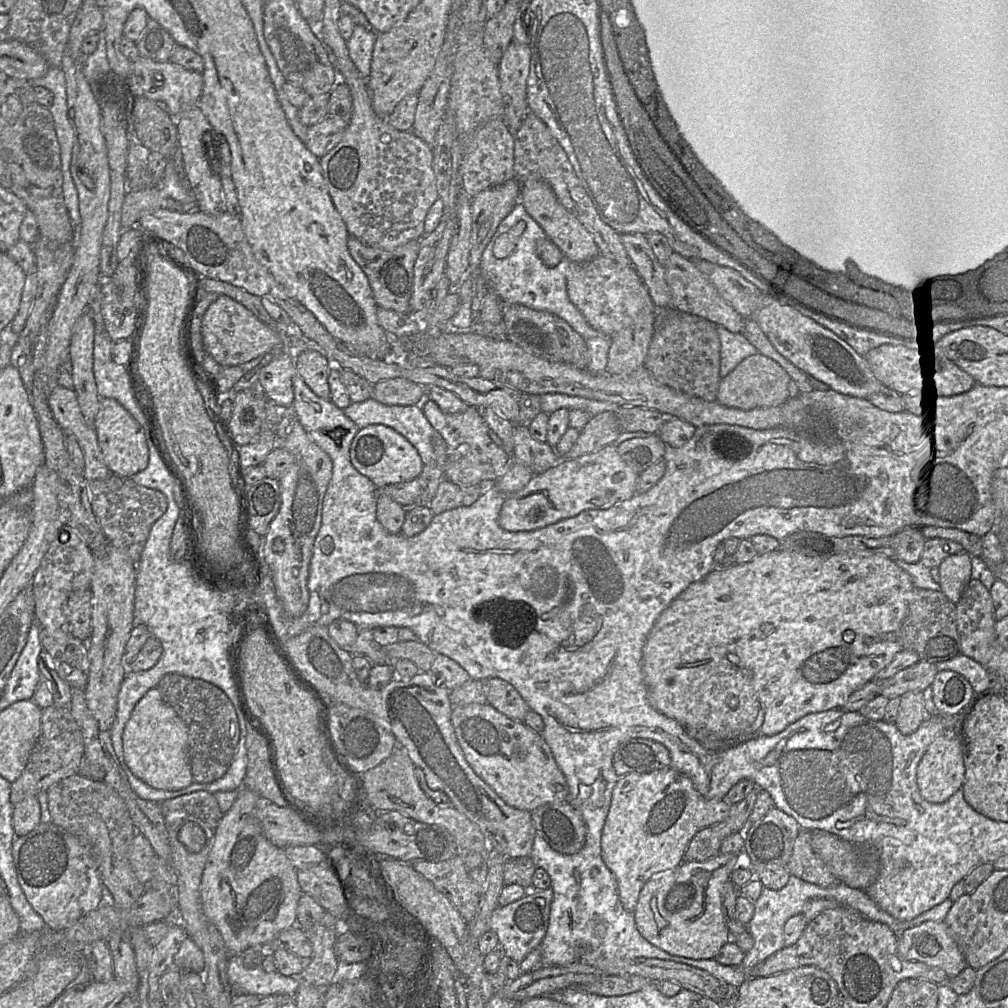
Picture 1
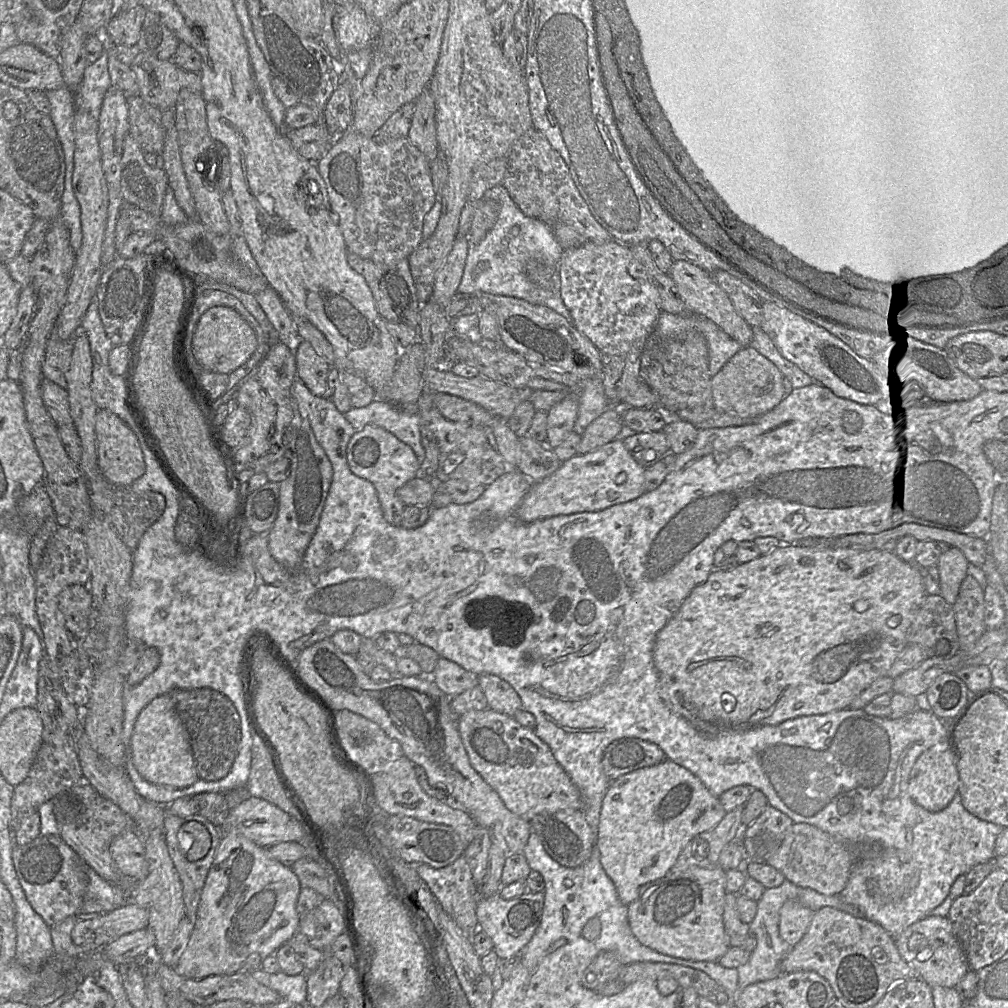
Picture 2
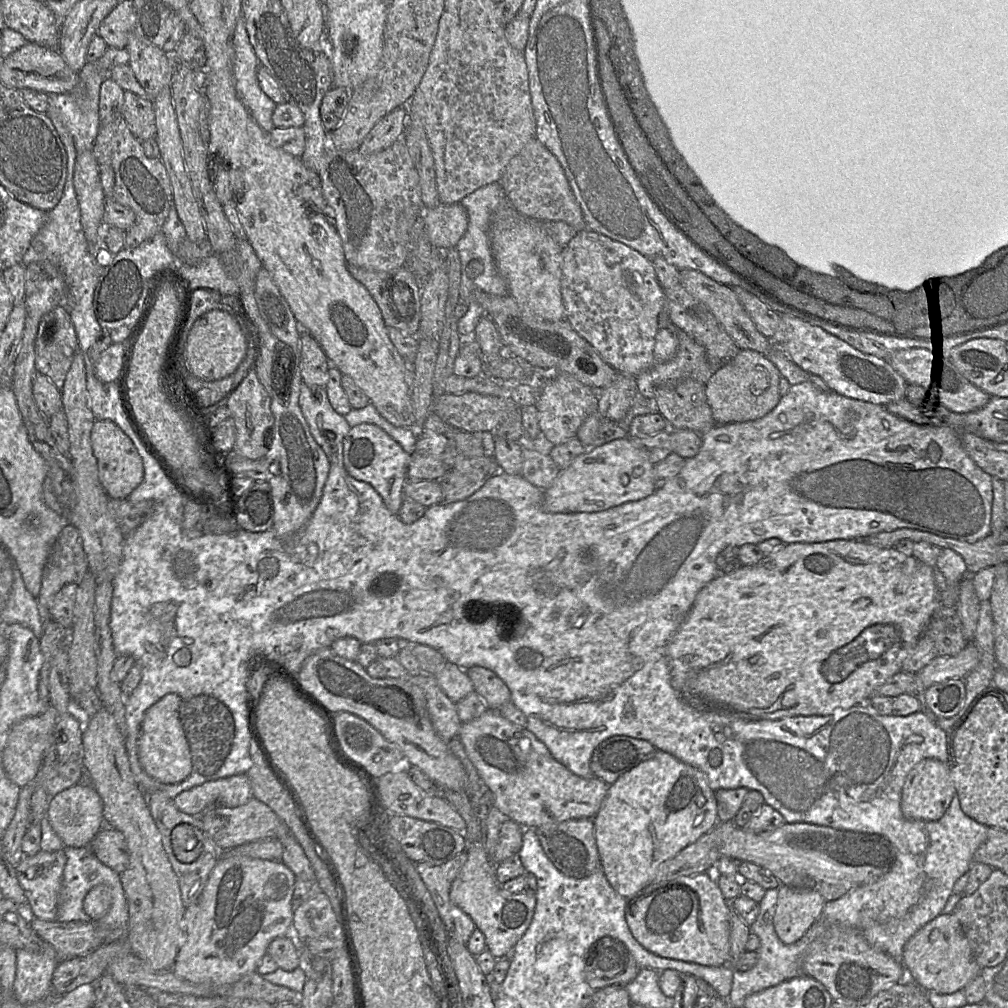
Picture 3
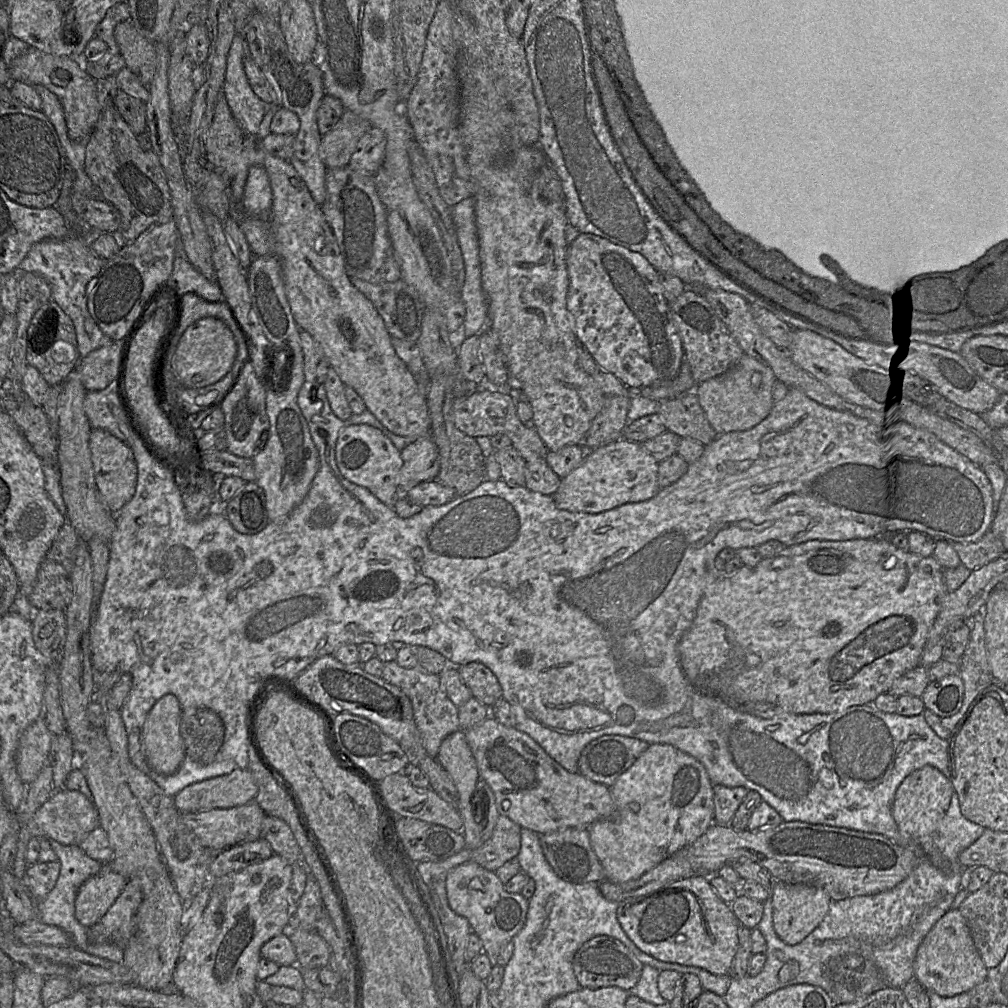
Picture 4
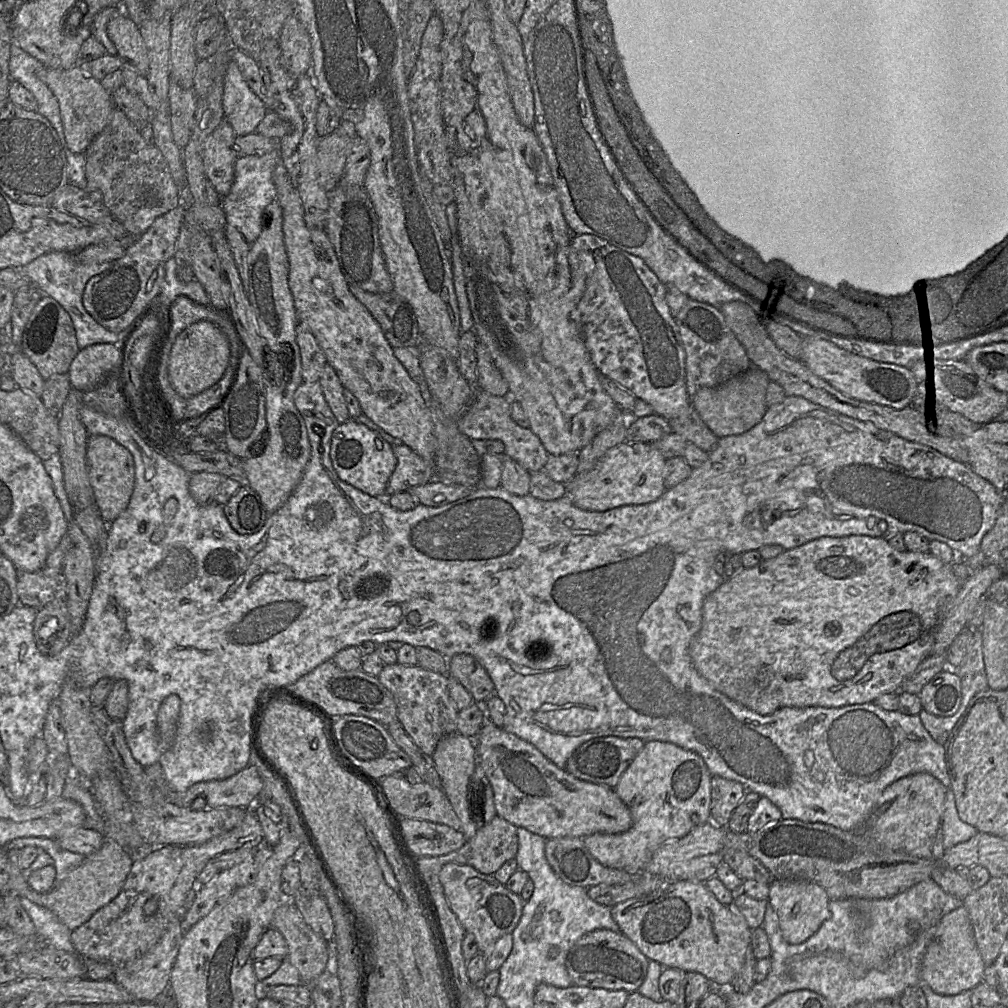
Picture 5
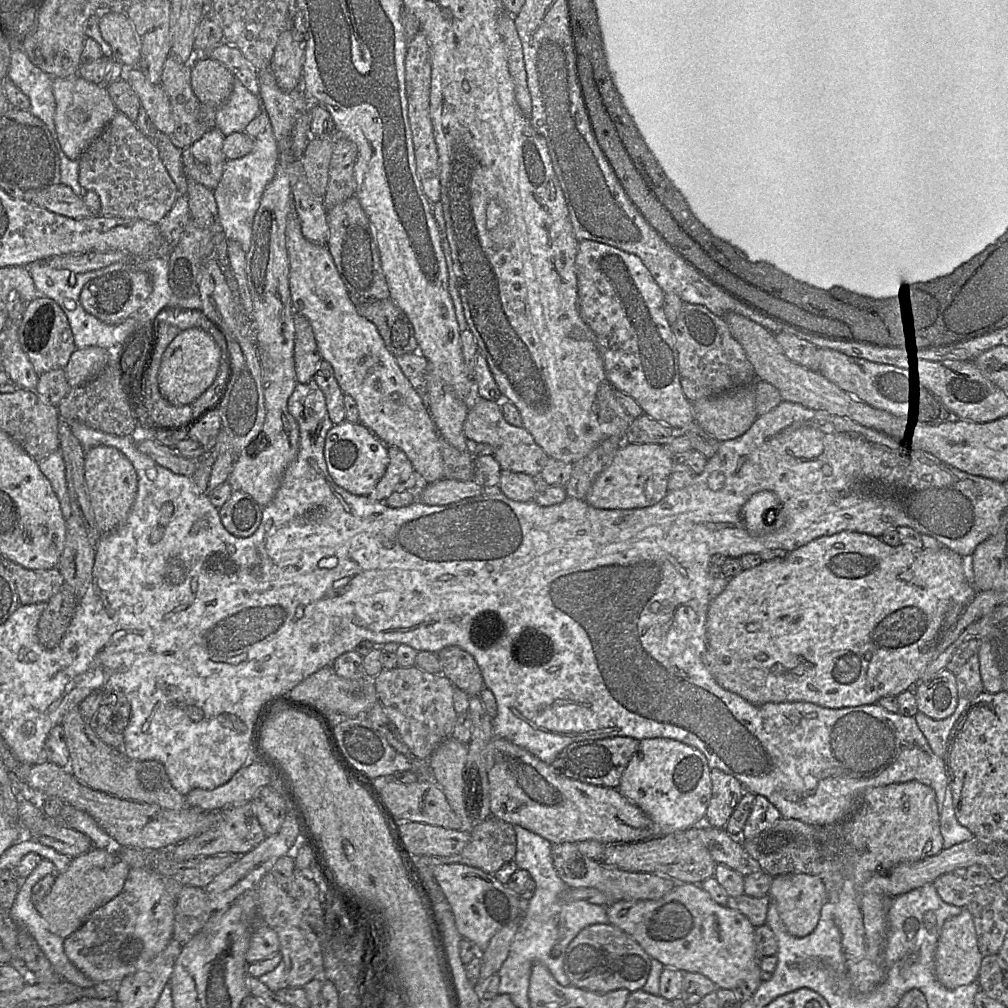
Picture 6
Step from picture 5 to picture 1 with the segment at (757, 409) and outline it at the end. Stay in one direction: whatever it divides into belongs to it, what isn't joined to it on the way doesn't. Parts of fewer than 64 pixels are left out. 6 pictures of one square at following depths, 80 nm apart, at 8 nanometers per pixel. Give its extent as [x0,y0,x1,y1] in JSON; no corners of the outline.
[716,352,789,410]

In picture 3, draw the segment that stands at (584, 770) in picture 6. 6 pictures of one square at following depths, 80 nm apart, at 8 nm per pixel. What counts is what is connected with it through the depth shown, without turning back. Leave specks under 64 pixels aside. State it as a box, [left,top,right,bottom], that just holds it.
[590,736,657,785]

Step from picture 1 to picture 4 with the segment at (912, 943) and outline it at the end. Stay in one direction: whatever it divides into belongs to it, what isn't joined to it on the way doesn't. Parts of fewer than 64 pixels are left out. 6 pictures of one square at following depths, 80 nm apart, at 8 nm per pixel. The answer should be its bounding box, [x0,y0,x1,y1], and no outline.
[914,909,987,997]

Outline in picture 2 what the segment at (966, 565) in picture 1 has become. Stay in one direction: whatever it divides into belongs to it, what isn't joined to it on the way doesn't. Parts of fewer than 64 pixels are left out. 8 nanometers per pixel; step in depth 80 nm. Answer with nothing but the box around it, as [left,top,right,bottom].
[936,548,969,605]

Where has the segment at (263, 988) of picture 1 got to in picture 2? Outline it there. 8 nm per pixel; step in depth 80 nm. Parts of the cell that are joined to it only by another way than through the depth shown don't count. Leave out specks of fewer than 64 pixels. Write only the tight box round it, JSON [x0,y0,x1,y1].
[250,969,306,1004]

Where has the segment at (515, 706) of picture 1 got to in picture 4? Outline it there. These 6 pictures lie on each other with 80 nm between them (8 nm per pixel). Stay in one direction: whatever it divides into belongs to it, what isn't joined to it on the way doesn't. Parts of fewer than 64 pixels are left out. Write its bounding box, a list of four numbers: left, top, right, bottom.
[458,662,502,707]

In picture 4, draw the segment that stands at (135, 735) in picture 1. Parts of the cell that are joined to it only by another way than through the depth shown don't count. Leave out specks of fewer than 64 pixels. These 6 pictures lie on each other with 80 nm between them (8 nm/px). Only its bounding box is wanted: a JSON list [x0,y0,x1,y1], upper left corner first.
[143,694,186,775]

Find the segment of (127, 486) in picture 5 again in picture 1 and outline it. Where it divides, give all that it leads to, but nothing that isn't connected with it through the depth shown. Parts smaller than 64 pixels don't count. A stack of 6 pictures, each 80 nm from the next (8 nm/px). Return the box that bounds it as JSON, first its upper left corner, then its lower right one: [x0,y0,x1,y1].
[94,397,149,477]

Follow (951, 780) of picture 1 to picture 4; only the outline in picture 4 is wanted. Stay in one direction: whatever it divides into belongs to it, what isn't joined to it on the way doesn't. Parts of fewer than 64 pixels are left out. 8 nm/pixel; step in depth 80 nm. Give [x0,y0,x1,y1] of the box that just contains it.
[891,765,954,867]

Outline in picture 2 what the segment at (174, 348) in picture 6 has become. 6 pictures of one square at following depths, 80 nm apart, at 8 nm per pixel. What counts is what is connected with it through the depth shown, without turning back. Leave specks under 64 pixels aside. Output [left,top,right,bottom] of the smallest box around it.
[192,306,257,374]

